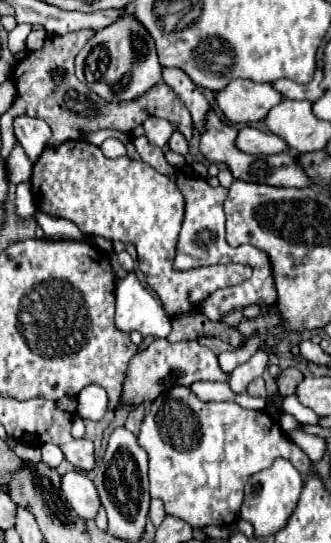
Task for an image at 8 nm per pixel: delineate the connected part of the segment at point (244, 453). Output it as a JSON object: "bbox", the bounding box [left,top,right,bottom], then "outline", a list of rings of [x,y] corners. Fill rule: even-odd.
{"bbox":[138,385,310,527],"outline":[[[174,385],[150,403],[138,433],[138,443],[150,459],[150,495],[164,501],[166,513],[188,521],[192,527],[228,527],[236,523],[248,477],[270,467],[276,457],[288,459],[302,475],[310,467],[308,455],[290,437],[284,437],[278,419],[272,419],[266,411],[250,411],[232,401],[200,401],[184,385]]]}

